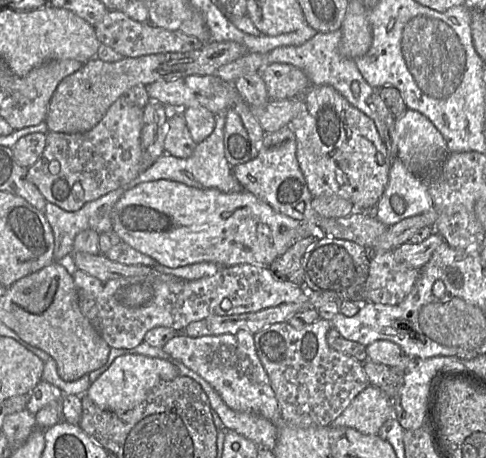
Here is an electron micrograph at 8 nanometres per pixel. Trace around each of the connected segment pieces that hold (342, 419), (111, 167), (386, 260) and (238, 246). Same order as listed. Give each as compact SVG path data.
M369 384L330 425L354 428L363 434L375 435L392 417L393 401L381 389Z
M122 96L109 107L101 121L87 132L48 131L44 151L35 164L27 168L27 179L38 188L48 203L55 204L68 212L78 211L86 203L130 183L150 167L146 166L141 149L143 116L143 108L132 104L125 96Z
M393 251L370 254L363 302L397 305L409 294L418 276L419 269L398 262Z
M171 180L144 182L126 191L113 207L111 220L112 231L121 241L170 268L198 262L213 262L220 267L238 264L269 267L297 241L297 227L300 224L300 221L276 212L269 204L244 189L225 193Z

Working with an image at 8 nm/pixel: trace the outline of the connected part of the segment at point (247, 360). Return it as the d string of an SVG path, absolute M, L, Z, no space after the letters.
M238 331L198 338L181 334L169 340L162 349L170 360L182 364L208 382L230 409L255 413L279 426L280 408L268 374L257 356L253 334Z

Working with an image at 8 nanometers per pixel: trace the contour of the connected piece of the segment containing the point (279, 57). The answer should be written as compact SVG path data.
M340 28L339 30L327 33L317 32L312 38L301 45L283 46L270 51L267 56L268 65L279 62L298 67L308 76L312 85L332 86L351 105L373 120L378 117L370 107L370 96L375 89L363 78L355 61L341 53L340 44Z

